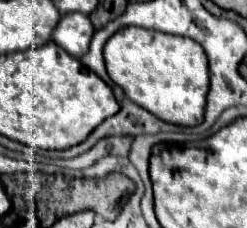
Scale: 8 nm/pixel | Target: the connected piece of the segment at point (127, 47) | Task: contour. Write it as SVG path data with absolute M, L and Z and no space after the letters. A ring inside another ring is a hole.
M123 27L105 43L107 73L125 95L161 121L175 125L199 125L209 89L207 57L193 39L161 33L145 27Z

